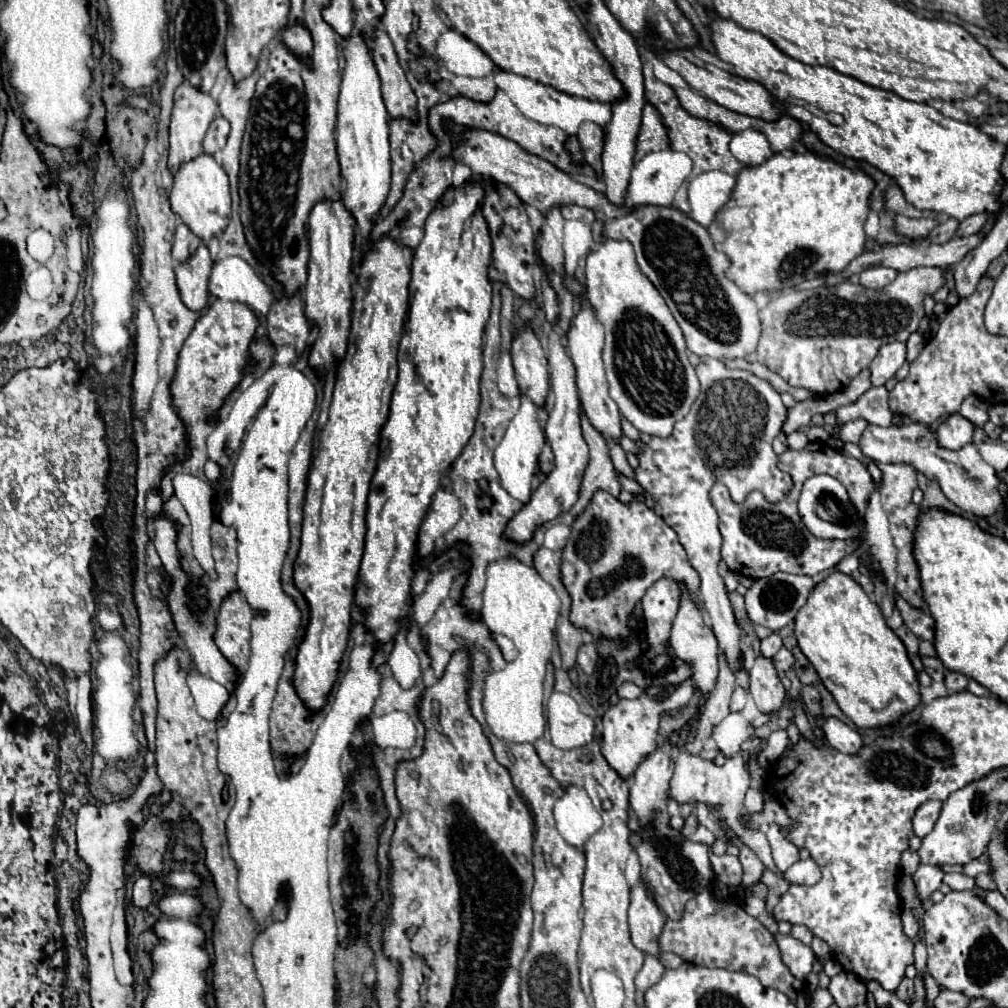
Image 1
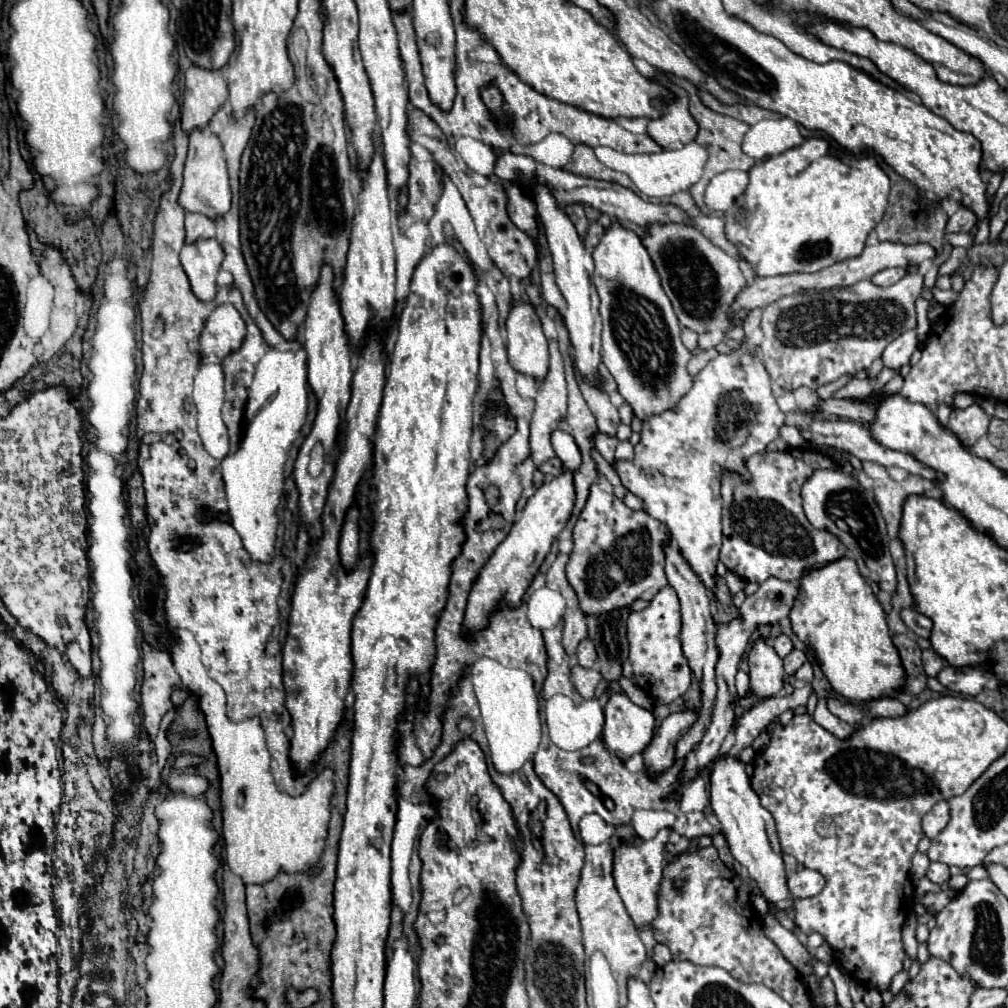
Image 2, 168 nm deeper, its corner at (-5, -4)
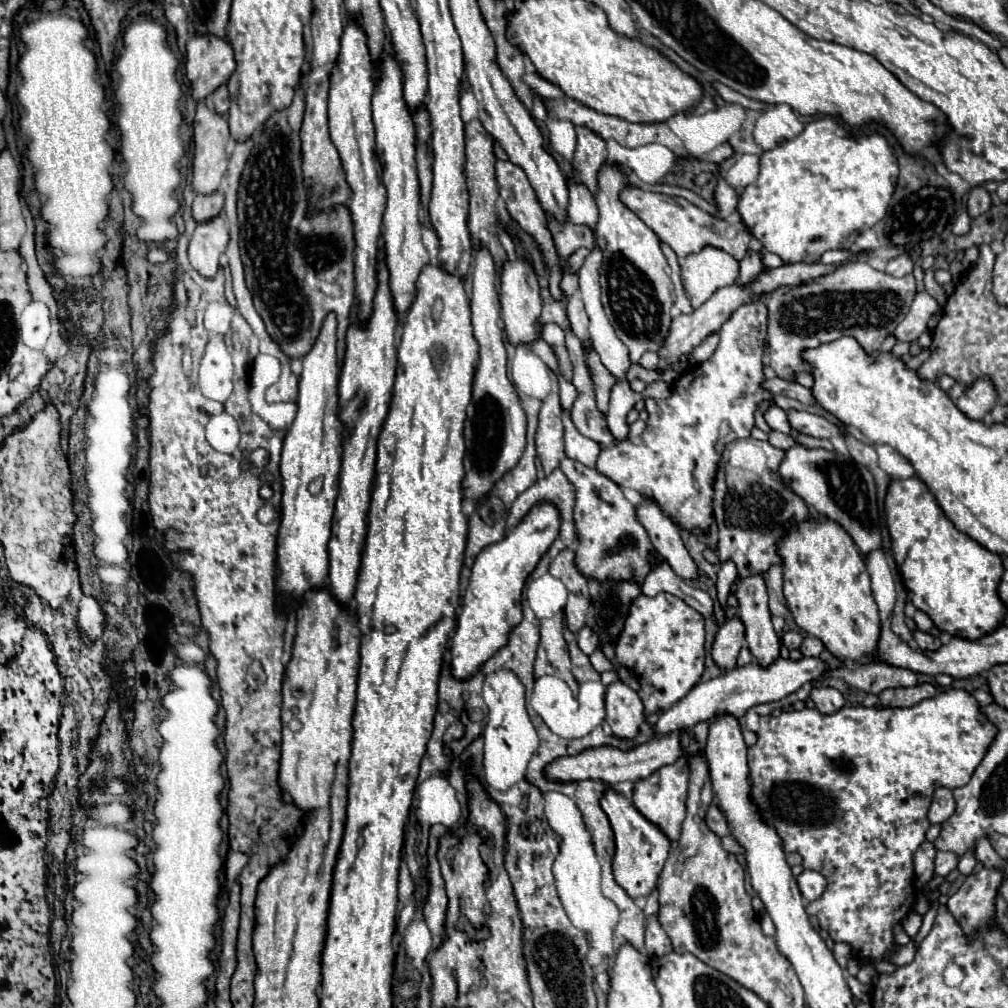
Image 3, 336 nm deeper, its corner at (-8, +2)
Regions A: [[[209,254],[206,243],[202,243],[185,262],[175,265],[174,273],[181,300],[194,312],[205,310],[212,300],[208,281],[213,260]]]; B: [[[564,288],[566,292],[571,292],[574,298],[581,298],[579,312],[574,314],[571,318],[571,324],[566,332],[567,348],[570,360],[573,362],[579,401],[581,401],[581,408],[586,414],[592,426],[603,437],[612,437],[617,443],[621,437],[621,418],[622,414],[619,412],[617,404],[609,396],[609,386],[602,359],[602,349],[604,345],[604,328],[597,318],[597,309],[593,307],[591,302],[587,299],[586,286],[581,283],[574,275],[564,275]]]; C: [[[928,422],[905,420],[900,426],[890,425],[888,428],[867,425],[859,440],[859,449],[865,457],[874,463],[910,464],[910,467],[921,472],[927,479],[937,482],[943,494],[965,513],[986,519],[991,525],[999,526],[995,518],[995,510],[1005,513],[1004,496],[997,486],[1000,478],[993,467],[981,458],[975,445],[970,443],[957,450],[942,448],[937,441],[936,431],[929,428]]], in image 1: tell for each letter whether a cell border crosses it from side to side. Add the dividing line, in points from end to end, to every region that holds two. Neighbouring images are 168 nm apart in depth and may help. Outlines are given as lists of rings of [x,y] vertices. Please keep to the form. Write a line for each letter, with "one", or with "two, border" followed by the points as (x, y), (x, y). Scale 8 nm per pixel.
A: one
B: one
C: one

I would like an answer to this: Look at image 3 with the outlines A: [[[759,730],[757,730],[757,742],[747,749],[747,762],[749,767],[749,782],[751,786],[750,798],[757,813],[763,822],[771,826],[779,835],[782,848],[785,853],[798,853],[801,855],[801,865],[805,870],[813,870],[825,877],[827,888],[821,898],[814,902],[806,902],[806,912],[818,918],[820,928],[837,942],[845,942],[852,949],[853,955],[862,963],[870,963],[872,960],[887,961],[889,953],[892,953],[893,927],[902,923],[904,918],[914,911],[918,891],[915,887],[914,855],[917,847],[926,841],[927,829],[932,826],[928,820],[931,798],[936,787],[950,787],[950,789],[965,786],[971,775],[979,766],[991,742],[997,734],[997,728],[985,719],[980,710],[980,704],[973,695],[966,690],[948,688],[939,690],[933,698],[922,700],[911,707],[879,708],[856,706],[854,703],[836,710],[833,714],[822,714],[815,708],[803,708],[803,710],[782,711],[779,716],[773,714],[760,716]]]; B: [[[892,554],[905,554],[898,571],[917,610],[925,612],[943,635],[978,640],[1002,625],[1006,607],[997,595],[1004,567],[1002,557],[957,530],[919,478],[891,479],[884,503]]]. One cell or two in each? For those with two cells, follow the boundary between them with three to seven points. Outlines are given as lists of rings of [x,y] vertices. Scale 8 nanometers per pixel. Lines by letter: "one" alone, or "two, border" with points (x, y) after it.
A: one
B: one

